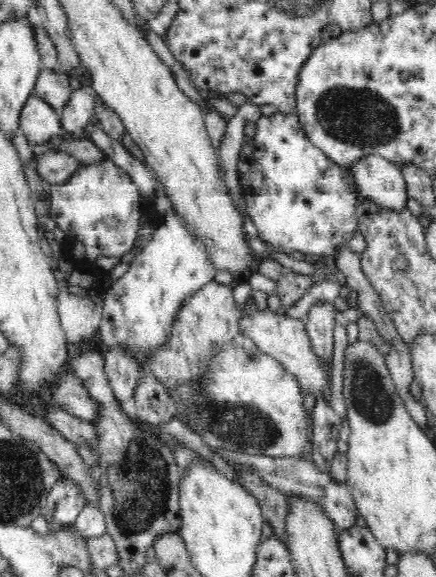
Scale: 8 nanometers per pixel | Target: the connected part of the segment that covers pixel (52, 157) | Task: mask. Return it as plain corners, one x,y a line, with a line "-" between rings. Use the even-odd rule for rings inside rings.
50,150
38,151
34,158
34,166
41,180
48,184
64,184
73,175
73,172
80,166
77,158

